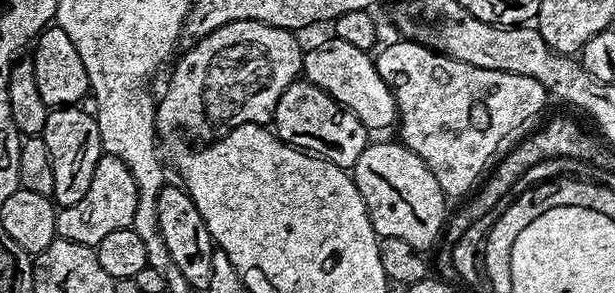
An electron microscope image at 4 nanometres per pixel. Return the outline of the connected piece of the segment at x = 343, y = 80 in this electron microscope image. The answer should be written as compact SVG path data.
M329 37L325 43L304 51L304 66L302 75L307 82L318 85L334 101L338 101L348 111L352 111L367 127L369 132L384 131L397 122L396 92L378 77L376 60L362 49L354 49L354 45L346 41Z

